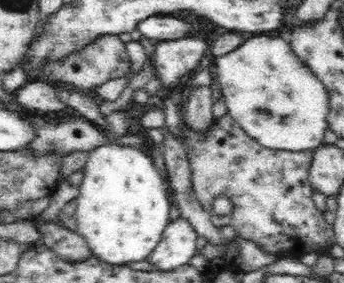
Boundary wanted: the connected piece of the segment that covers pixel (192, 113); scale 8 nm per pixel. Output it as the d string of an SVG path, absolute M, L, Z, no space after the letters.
M207 86L193 89L189 93L187 112L183 116L184 126L205 136L210 126L214 123L212 104L212 91Z

